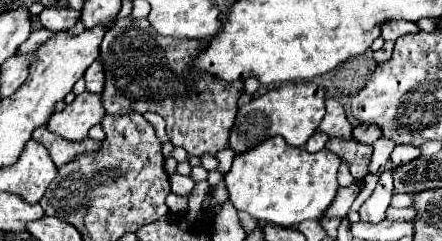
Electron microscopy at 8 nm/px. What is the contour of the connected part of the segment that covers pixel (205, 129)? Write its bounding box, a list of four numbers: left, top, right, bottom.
[101,18,243,156]

